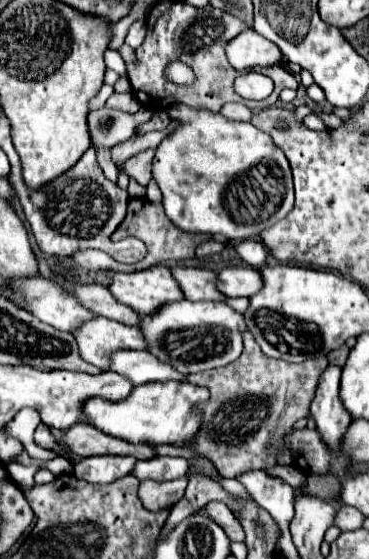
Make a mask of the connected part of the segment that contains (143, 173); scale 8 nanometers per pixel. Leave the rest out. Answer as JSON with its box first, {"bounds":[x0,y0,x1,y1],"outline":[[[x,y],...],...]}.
{"bounds":[121,149,155,187],"outline":[[[147,149],[147,151],[133,155],[131,159],[127,159],[121,165],[123,173],[127,173],[127,177],[135,179],[139,185],[147,187],[147,183],[151,181],[151,159],[153,159],[153,155],[155,155],[153,149]]]}

